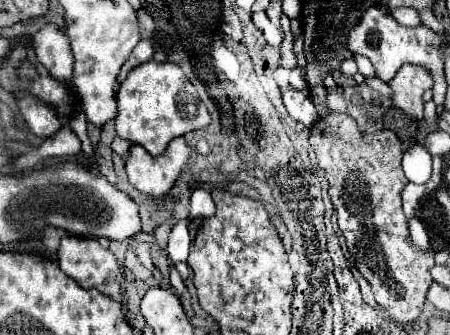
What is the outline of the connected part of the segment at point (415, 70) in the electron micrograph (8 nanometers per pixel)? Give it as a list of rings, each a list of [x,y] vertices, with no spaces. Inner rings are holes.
[[[403,64],[397,76],[389,82],[393,88],[393,104],[407,112],[411,118],[423,118],[423,92],[433,86],[431,72],[425,66]]]

